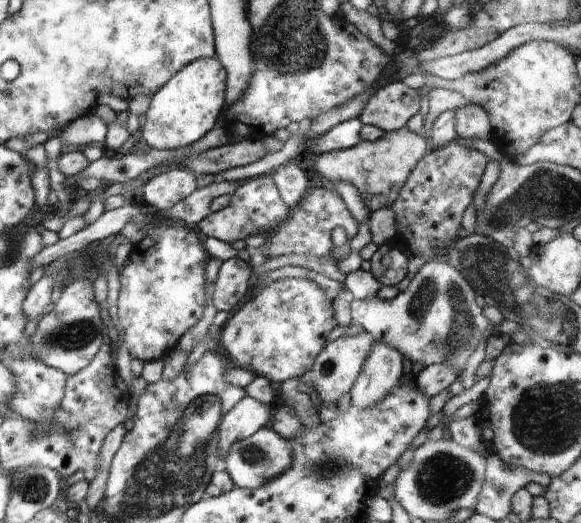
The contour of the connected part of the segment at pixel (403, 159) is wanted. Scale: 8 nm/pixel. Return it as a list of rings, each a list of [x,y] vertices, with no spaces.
[[[405,126],[397,131],[385,132],[383,137],[374,142],[363,140],[352,148],[306,154],[301,163],[305,169],[317,173],[319,178],[353,185],[360,193],[365,207],[373,213],[377,209],[392,205],[409,174],[429,148],[429,143],[421,134],[416,134]]]

